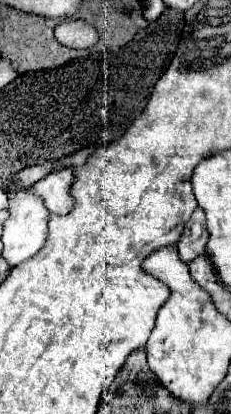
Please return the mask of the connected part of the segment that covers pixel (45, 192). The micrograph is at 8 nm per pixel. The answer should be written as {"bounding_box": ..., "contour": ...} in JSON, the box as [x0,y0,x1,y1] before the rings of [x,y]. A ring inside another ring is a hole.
{"bounding_box":[32,167,74,215],"contour":[[[66,167],[62,171],[54,171],[54,173],[46,175],[42,181],[34,183],[32,191],[44,199],[50,213],[66,215],[74,207],[74,197],[70,193],[72,183],[74,183],[74,169]]]}

